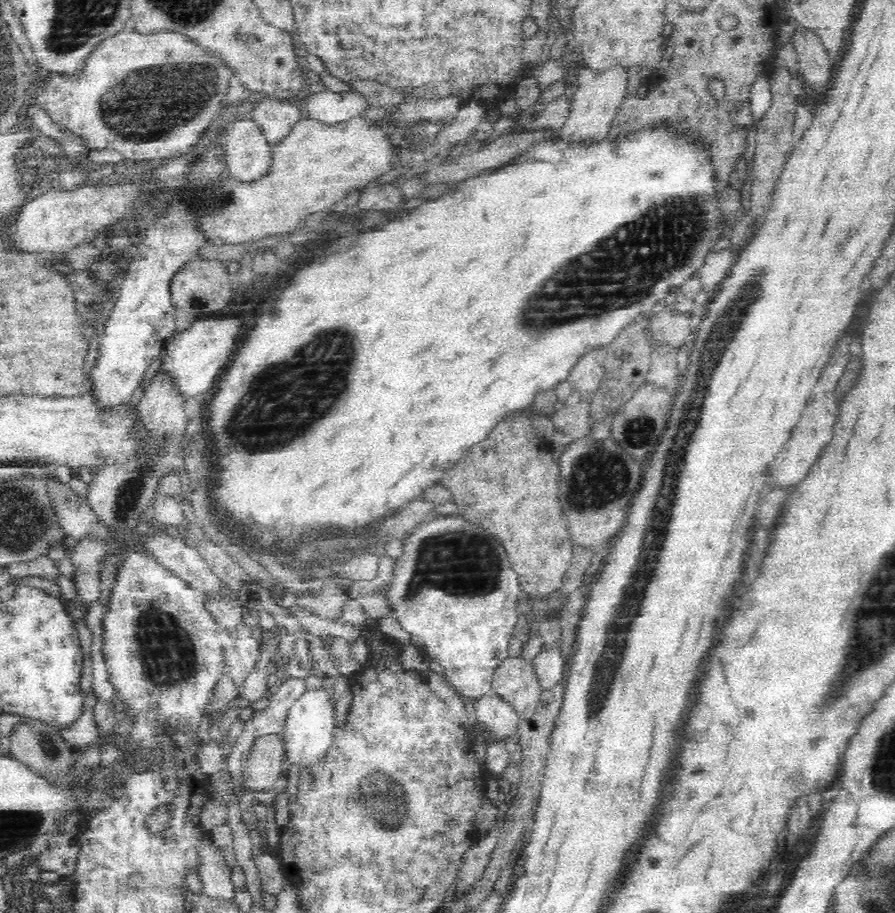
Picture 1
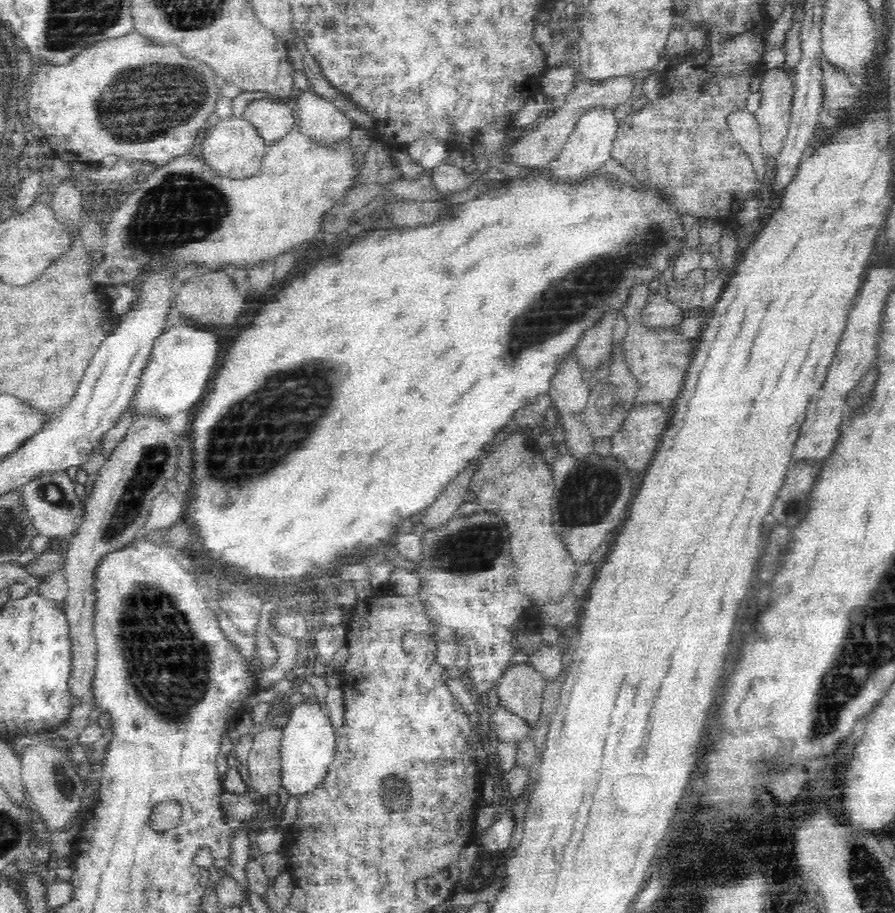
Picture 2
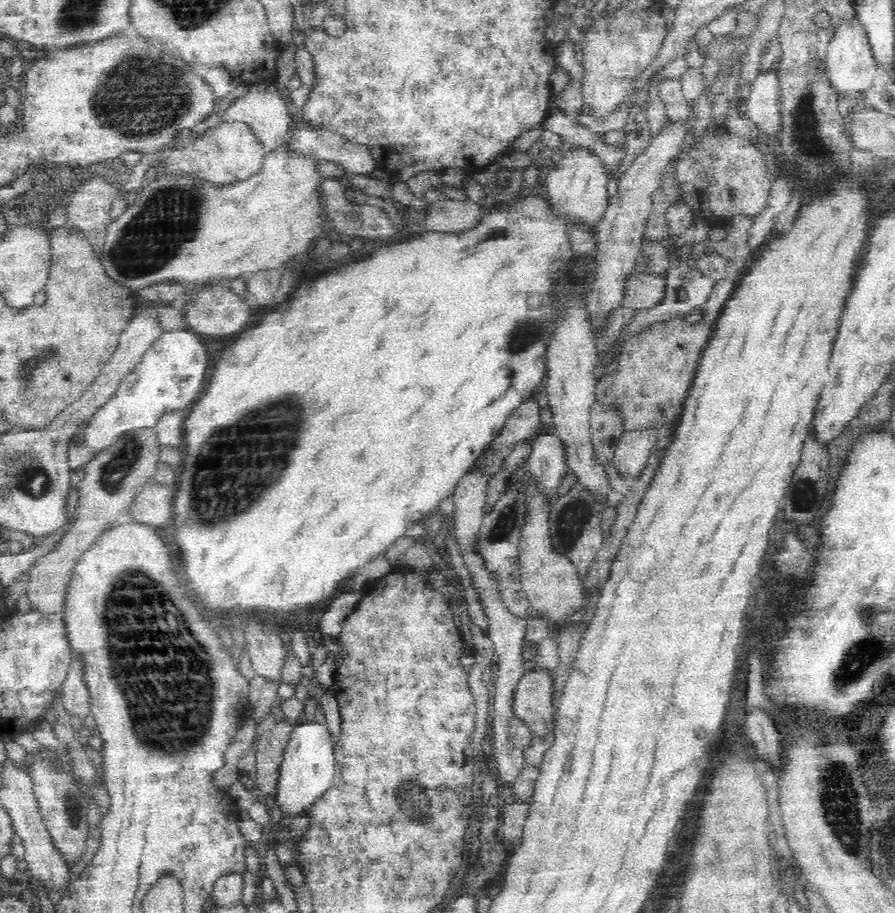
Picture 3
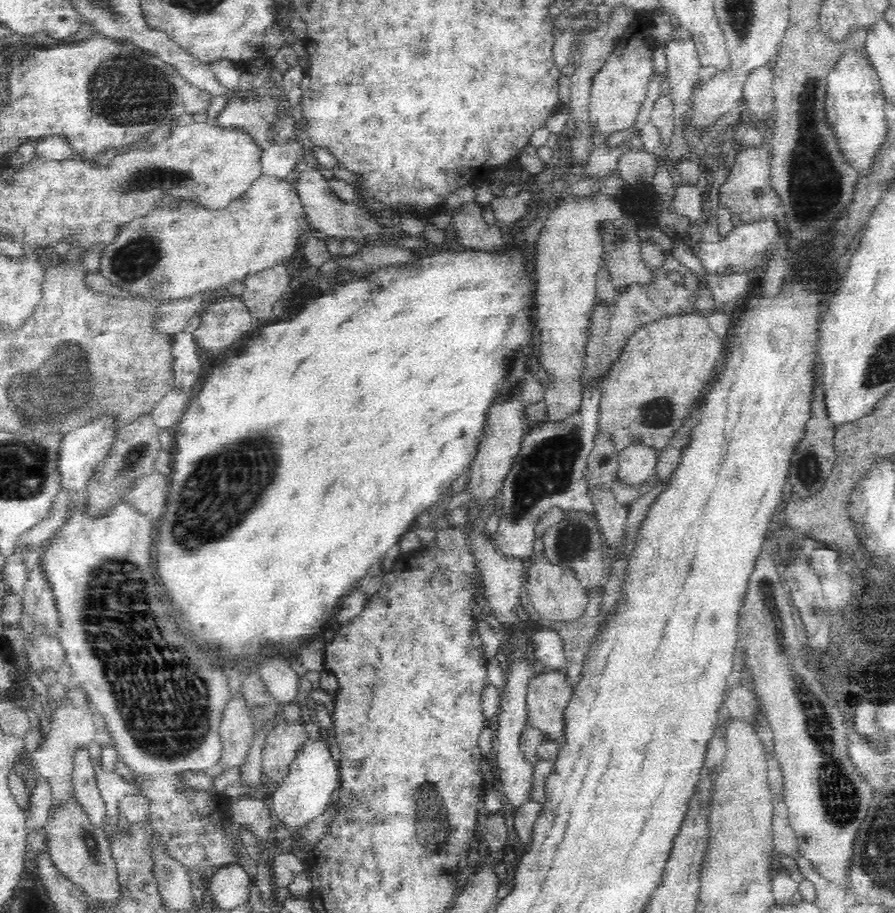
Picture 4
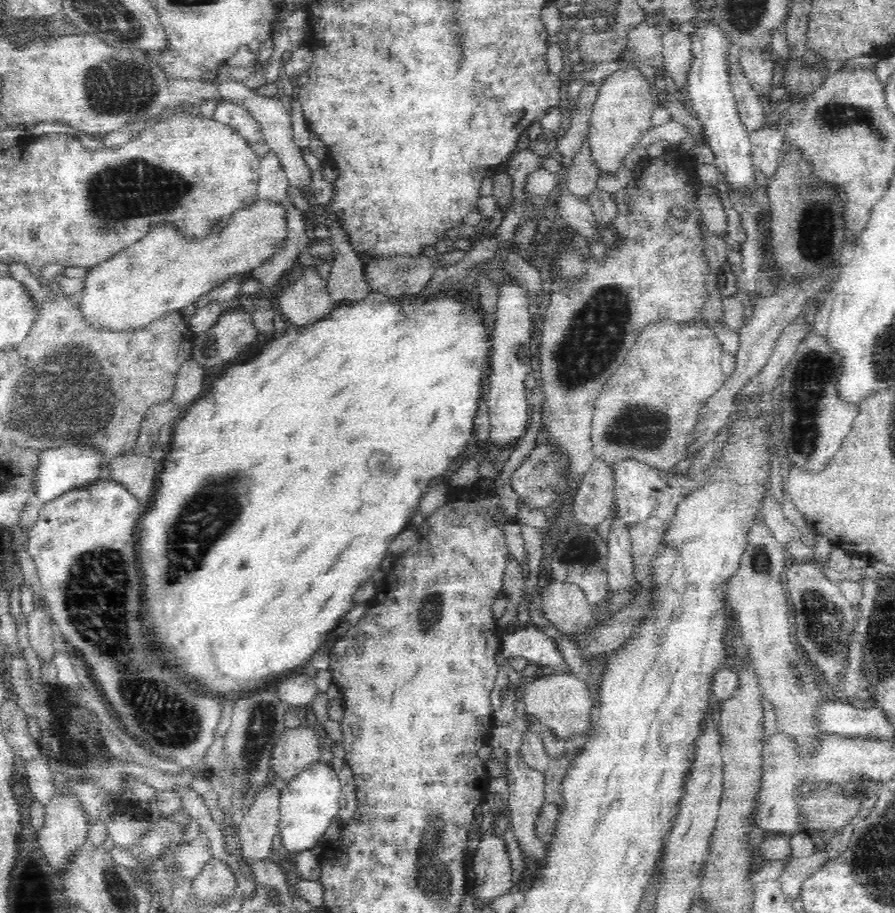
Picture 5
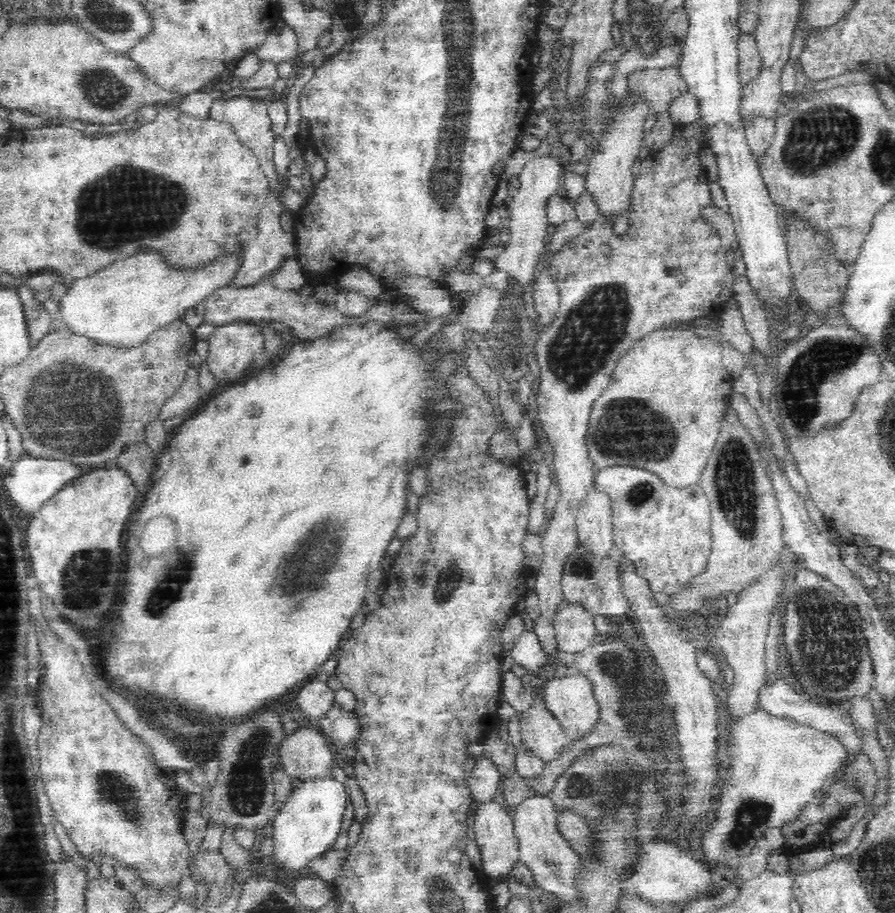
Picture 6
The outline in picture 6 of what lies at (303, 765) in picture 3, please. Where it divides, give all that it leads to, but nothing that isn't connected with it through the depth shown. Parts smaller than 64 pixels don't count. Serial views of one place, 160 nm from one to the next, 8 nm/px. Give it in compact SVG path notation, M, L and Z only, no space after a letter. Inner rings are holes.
M332 775L304 779L300 786L291 790L282 806L282 813L275 817L269 831L274 842L272 860L280 873L300 872L332 846L340 834L346 806L348 795L345 786Z

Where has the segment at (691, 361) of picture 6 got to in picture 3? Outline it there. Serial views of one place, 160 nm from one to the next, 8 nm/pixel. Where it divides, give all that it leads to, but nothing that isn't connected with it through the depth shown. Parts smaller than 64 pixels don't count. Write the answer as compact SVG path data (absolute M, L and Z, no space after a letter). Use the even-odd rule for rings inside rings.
M684 317L658 321L642 328L640 332L622 344L618 358L618 369L597 381L596 400L600 403L614 403L622 409L624 431L646 427L659 429L662 426L672 429L675 425L674 420L681 413L701 352L704 350L704 346L708 344L712 331L712 325L698 321L690 323Z

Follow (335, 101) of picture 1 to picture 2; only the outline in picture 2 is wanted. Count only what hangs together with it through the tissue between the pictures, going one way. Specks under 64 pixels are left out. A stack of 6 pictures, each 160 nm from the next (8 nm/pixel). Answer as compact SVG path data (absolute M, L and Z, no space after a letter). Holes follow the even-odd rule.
M310 89L298 92L292 104L297 109L302 133L318 143L341 141L356 127L352 117Z

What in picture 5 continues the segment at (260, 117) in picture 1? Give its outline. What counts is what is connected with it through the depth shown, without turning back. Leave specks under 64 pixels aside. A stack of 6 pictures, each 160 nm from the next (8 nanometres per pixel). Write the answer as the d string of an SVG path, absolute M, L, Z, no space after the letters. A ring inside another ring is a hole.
M223 101L217 104L213 118L240 133L248 141L250 148L258 155L258 159L261 160L270 151L260 125L247 113L245 108L232 102Z

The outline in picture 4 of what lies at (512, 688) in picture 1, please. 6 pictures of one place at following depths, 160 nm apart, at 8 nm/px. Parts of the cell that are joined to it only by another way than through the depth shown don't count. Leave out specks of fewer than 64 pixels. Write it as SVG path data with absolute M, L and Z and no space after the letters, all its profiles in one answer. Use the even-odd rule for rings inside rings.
M545 670L538 675L534 674L527 687L527 724L537 728L550 741L556 741L563 736L564 710L572 700L574 688L568 685L568 677L563 670Z

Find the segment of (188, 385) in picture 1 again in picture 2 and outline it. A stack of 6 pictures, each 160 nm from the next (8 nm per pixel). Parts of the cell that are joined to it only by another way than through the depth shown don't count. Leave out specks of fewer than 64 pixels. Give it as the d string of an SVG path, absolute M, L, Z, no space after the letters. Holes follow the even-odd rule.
M183 320L180 324L167 329L154 344L154 351L140 376L140 386L132 398L130 410L138 413L158 413L174 416L178 412L194 408L210 387L210 376L218 362L220 336L210 330L196 329Z

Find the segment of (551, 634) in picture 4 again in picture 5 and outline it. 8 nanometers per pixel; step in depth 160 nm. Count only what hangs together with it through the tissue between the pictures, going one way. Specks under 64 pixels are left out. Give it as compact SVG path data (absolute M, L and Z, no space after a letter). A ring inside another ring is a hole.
M536 623L508 632L501 641L500 659L523 657L541 667L555 666L564 671L566 664L558 643Z

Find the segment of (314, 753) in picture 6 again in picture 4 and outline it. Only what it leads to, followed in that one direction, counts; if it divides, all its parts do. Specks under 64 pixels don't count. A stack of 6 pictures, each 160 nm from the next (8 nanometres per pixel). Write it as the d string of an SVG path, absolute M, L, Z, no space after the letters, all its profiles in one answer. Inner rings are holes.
M279 720L267 732L262 748L261 770L266 778L279 785L288 772L288 765L307 738L305 725Z

